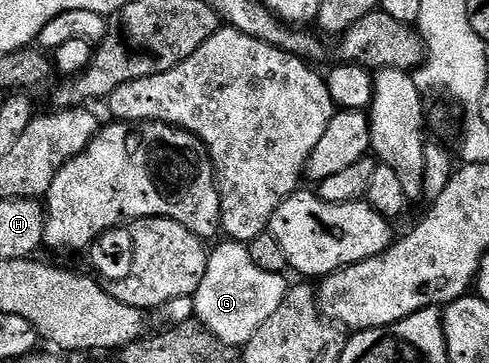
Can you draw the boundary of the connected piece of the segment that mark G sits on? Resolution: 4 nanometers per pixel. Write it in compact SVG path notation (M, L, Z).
M228 245L213 249L199 289L192 296L194 318L201 326L226 345L243 347L267 318L279 309L289 288L284 274L275 275L259 269L251 261L248 248Z

